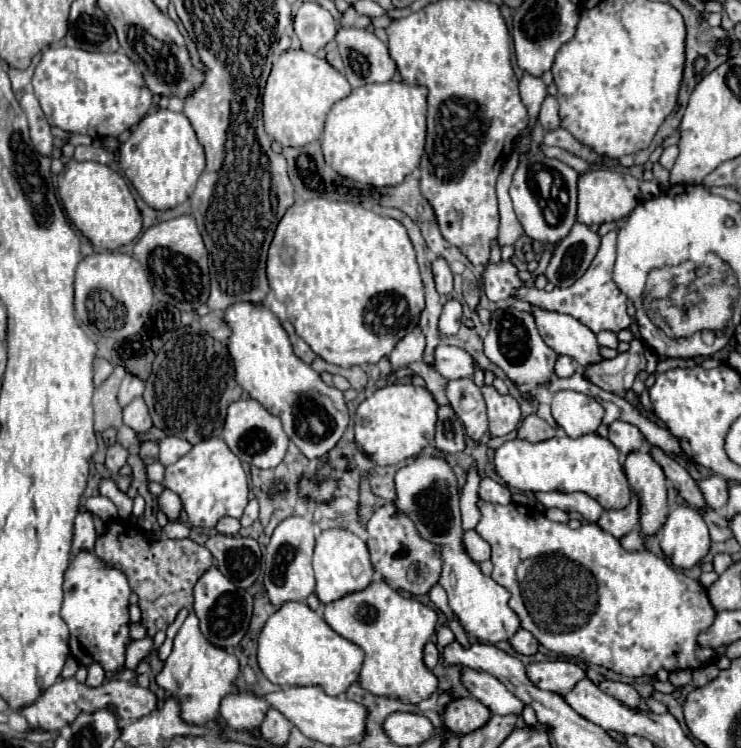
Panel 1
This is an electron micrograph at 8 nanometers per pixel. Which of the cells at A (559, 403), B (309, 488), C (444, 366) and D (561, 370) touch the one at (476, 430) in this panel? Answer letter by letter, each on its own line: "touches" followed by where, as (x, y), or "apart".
A: apart
B: apart
C: touches (460, 378)
D: apart

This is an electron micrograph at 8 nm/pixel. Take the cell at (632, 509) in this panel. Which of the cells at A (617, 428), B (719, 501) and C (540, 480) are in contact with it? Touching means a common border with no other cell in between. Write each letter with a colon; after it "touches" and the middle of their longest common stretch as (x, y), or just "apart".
A: apart
B: apart
C: touches (621, 508)

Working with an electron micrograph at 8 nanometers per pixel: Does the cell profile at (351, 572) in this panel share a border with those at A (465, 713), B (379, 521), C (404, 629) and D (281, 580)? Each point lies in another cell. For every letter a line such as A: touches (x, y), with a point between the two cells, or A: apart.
A: apart
B: touches (368, 552)
C: touches (347, 594)
D: touches (311, 563)

